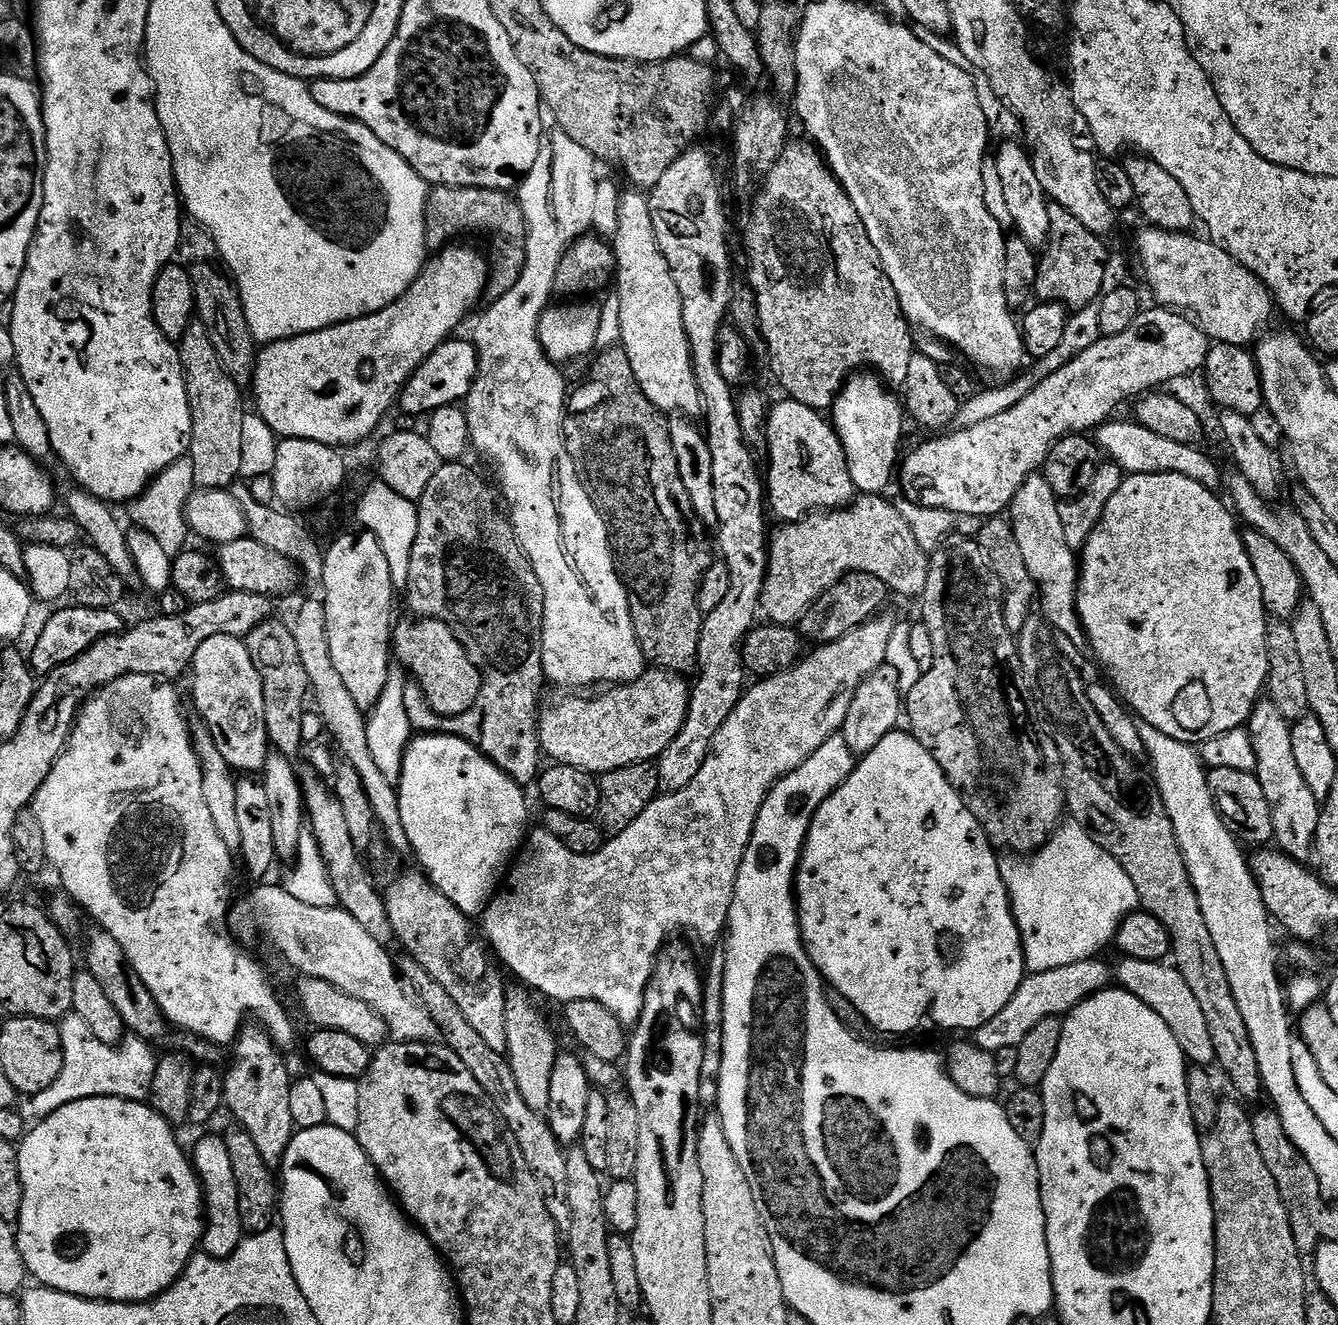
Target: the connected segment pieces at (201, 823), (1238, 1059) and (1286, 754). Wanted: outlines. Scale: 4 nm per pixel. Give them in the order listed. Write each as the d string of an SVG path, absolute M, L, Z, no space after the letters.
M129 674L119 676L114 682L96 689L94 695L85 700L78 713L78 727L68 737L68 746L64 753L56 759L56 764L50 770L46 782L38 790L34 801L34 810L38 814L38 823L42 825L42 834L46 837L48 864L57 868L61 875L63 891L85 913L88 912L97 920L103 931L114 934L126 950L126 958L134 970L138 970L138 978L144 980L144 985L154 994L165 1017L172 1020L178 1027L184 1028L185 1033L198 1036L203 1040L210 1040L217 1046L231 1045L240 1035L242 1025L249 1019L248 1012L253 1012L255 1019L268 1029L272 1040L281 1052L288 1054L296 1044L296 1028L288 1017L286 1009L280 1005L278 997L272 993L272 988L264 984L264 972L260 964L248 952L236 948L224 919L230 916L228 899L232 896L232 860L234 853L222 842L222 834L218 834L218 826L214 826L214 818L210 815L210 806L206 806L206 794L202 794L202 766L192 745L190 723L180 709L180 696L176 693L175 683L158 676L143 676Z
M1033 614L1026 618L1026 626L1016 636L1018 658L1022 662L1022 679L1026 692L1034 694L1036 715L1039 723L1052 733L1058 746L1058 754L1064 763L1064 799L1067 811L1072 812L1071 819L1083 826L1092 835L1094 842L1115 858L1116 863L1130 874L1130 882L1134 882L1134 890L1138 890L1140 908L1150 913L1162 926L1166 926L1169 938L1172 939L1171 959L1175 968L1186 978L1190 990L1194 990L1194 998L1202 1006L1202 1015L1206 1017L1206 1026L1210 1034L1210 1042L1214 1042L1216 1064L1232 1079L1236 1087L1235 1095L1241 1101L1256 1100L1262 1096L1264 1087L1258 1074L1258 1058L1254 1054L1254 1042L1250 1042L1250 1030L1246 1030L1246 1022L1242 1019L1242 1010L1238 1010L1238 1002L1234 1002L1234 990L1230 990L1230 978L1226 978L1226 970L1222 966L1222 958L1218 958L1218 950L1214 946L1214 938L1210 938L1210 930L1206 926L1206 918L1202 918L1202 905L1198 903L1198 894L1194 890L1194 882L1190 882L1190 874L1178 846L1178 838L1174 834L1174 826L1170 822L1170 814L1166 814L1166 806L1154 794L1151 787L1140 788L1144 784L1142 777L1136 773L1133 761L1110 738L1098 710L1090 706L1088 688L1080 672L1058 650L1057 633L1048 625L1043 615Z
M1264 698L1252 711L1246 727L1254 742L1256 777L1258 782L1262 782L1262 790L1266 790L1266 802L1270 802L1270 814L1274 818L1276 831L1275 843L1279 851L1285 852L1290 858L1301 862L1311 861L1316 847L1316 831L1322 804L1314 798L1310 786L1306 786L1306 778L1302 778L1298 771L1294 745L1290 743L1292 724L1272 700Z

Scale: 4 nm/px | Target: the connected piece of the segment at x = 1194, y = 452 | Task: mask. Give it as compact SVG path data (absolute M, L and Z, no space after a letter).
M1113 419L1095 429L1094 440L1101 453L1111 463L1123 468L1125 473L1138 474L1182 474L1186 478L1194 478L1194 482L1202 482L1202 486L1213 490L1221 487L1220 468L1203 452L1203 447L1194 444L1174 442L1170 438L1162 438L1162 434L1154 434L1154 430L1146 430L1146 426L1131 419Z

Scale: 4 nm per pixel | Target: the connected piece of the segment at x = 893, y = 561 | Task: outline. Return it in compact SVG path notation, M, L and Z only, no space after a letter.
M860 494L845 507L814 512L801 520L781 523L780 529L771 533L768 542L768 573L764 578L760 612L768 615L767 619L775 625L799 625L808 607L848 572L865 572L882 578L889 593L923 597L929 553L918 546L914 530L910 530L903 511L884 499L888 498L880 494Z

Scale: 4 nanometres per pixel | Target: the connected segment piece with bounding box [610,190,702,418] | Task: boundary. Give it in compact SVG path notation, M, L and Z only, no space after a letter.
M628 190L632 192L626 193L626 191L619 197L619 204L617 206L618 226L617 232L610 237L610 243L612 245L612 258L614 261L614 288L616 284L616 290L614 290L614 297L618 300L618 326L621 328L621 336L619 343L622 345L622 351L626 354L626 358L630 362L630 370L634 374L636 379L636 385L642 390L642 394L646 394L646 398L653 406L658 409L659 412L665 414L679 414L689 418L696 418L701 415L702 401L700 399L700 391L698 390L698 382L696 381L696 375L692 369L692 351L688 345L688 339L686 338L686 332L684 330L684 323L682 322L680 295L678 294L678 288L674 282L670 270L666 266L666 258L662 258L662 250L656 244L654 238L654 222L650 222L650 210L648 209L648 197L643 191L640 190Z

